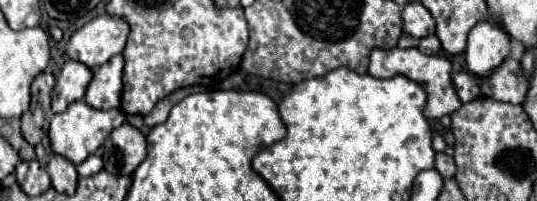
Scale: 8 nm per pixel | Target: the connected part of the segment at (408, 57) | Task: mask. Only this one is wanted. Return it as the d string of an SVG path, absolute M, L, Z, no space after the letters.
M375 49L371 53L371 63L369 63L369 75L379 77L379 79L391 79L395 75L405 75L407 79L419 83L425 93L427 93L427 107L425 107L425 117L427 119L441 119L443 115L451 115L455 109L459 109L461 101L457 97L453 79L451 79L451 61L443 55L423 55L419 49Z

